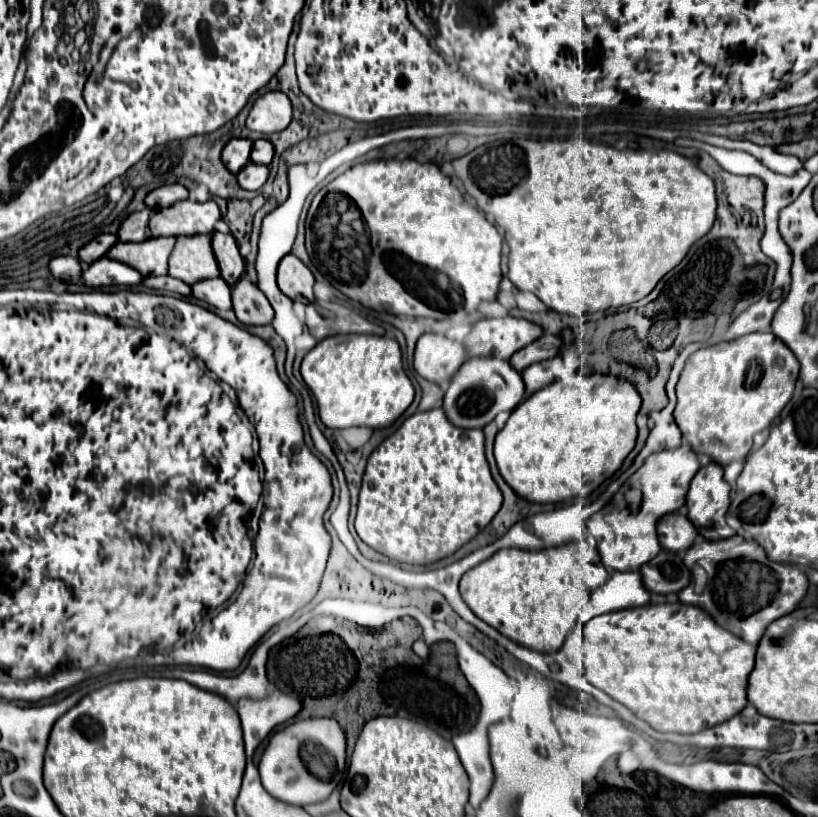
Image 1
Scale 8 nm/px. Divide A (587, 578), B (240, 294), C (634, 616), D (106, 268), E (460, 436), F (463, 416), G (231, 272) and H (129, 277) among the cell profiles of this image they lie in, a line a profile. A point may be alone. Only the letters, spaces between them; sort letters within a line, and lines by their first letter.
A
B
C
D H
E
F
G

